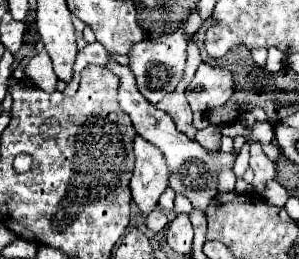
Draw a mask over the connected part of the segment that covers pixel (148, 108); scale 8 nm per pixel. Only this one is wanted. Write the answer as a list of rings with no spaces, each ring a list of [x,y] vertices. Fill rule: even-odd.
[[[110,59],[104,67],[110,69],[114,75],[118,75],[118,79],[120,79],[118,103],[120,103],[120,109],[130,115],[136,133],[142,135],[146,141],[150,141],[152,145],[156,145],[162,151],[166,167],[170,169],[168,187],[174,189],[174,193],[180,193],[186,199],[190,199],[194,209],[206,211],[208,205],[214,201],[214,197],[220,193],[218,191],[218,173],[222,169],[234,169],[234,163],[236,163],[236,157],[238,157],[236,151],[234,149],[228,151],[228,153],[224,153],[224,151],[208,151],[198,141],[184,137],[184,133],[180,133],[176,129],[174,121],[164,111],[156,109],[150,101],[144,101],[144,97],[136,89],[136,81],[132,77],[130,67],[124,67],[114,59]]]

